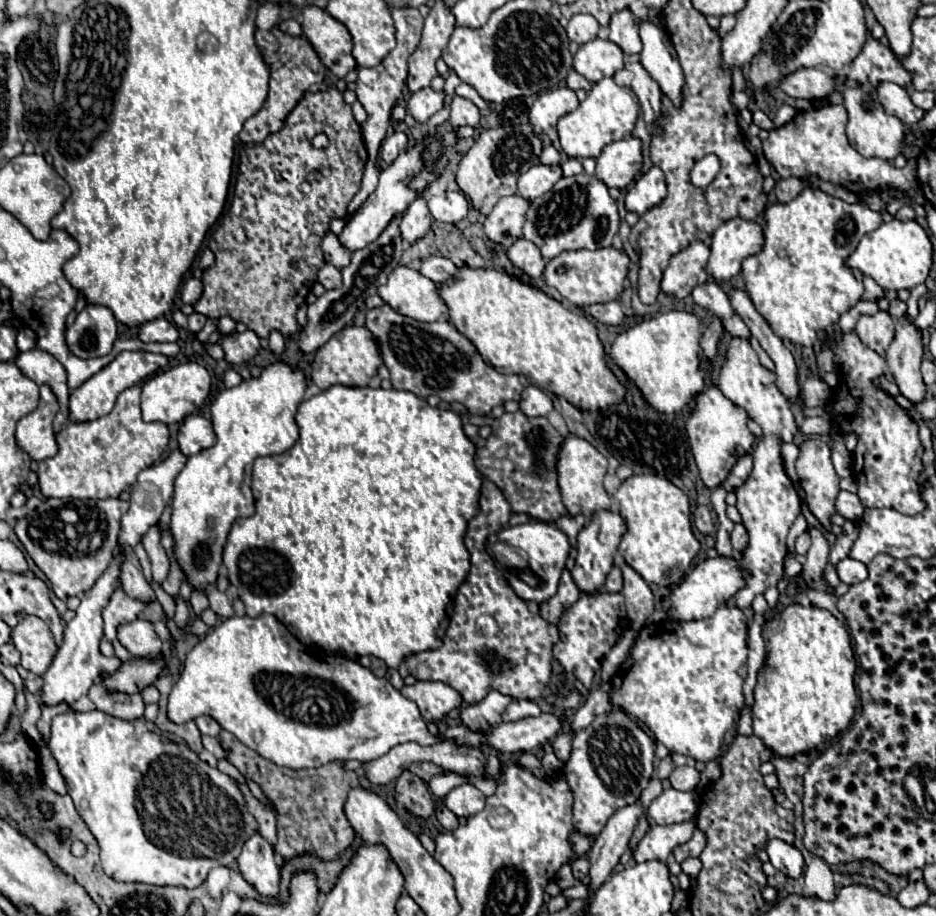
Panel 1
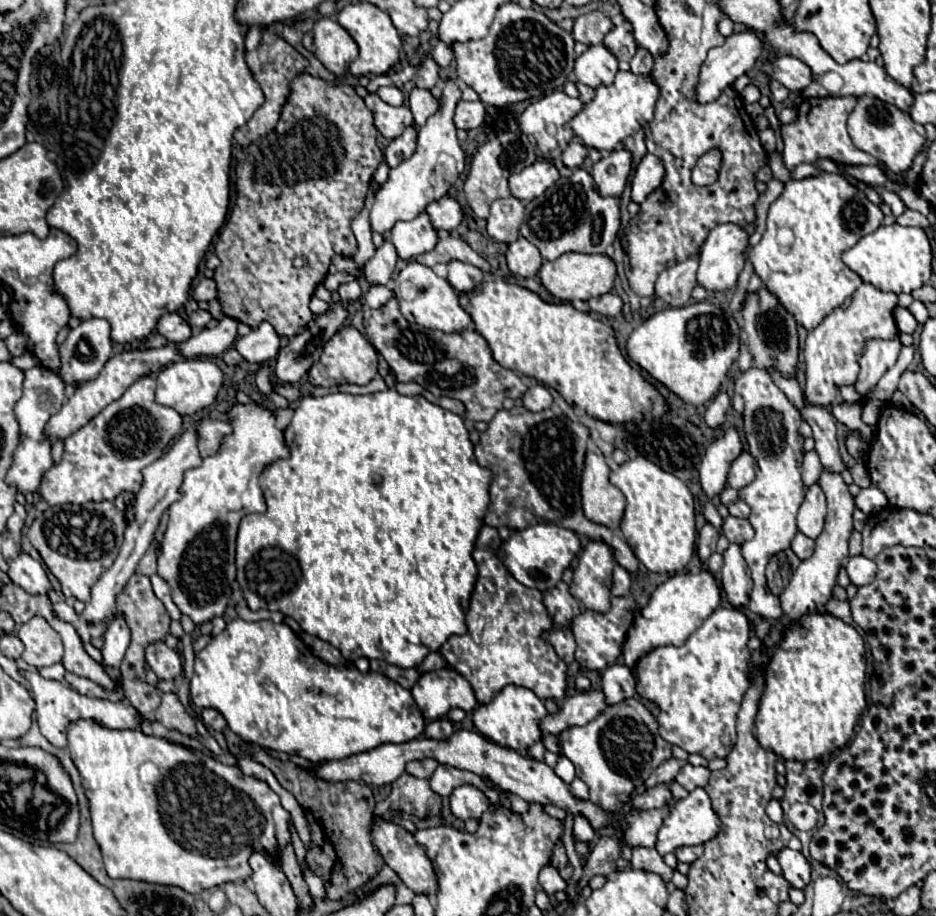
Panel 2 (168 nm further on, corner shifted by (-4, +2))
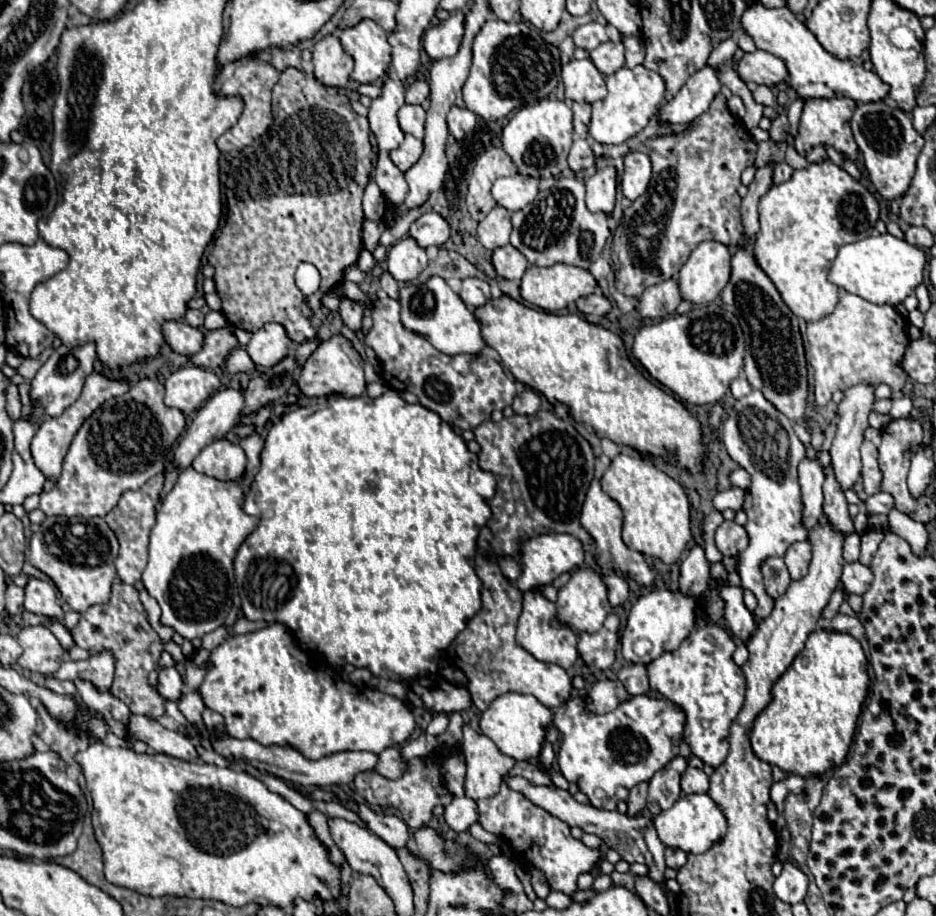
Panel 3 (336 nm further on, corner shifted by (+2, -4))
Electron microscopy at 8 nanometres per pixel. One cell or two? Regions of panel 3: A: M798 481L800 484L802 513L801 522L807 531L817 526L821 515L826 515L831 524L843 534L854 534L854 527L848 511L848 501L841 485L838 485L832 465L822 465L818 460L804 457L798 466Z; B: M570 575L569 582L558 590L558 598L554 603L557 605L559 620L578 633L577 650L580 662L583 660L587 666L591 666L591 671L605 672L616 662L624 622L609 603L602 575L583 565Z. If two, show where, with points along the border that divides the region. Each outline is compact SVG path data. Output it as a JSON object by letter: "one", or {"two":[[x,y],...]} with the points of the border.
{"A":{"two":[[822,465],[821,469],[824,479],[821,491],[823,496],[822,512],[824,514]]},"B":{"two":[[613,610],[605,617],[602,625],[596,631],[581,631],[578,633]]}}

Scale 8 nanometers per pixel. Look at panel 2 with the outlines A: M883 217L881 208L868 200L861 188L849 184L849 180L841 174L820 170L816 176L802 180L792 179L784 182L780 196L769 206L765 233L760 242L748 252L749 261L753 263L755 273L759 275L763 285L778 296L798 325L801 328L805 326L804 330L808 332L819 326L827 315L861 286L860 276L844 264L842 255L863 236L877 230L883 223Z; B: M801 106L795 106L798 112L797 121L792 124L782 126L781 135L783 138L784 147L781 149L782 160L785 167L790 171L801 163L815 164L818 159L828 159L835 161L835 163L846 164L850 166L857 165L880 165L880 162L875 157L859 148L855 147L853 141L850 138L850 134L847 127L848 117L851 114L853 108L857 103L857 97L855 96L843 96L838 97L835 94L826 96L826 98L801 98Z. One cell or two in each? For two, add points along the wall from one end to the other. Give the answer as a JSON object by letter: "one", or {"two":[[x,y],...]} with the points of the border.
{"A":"one","B":"one"}

